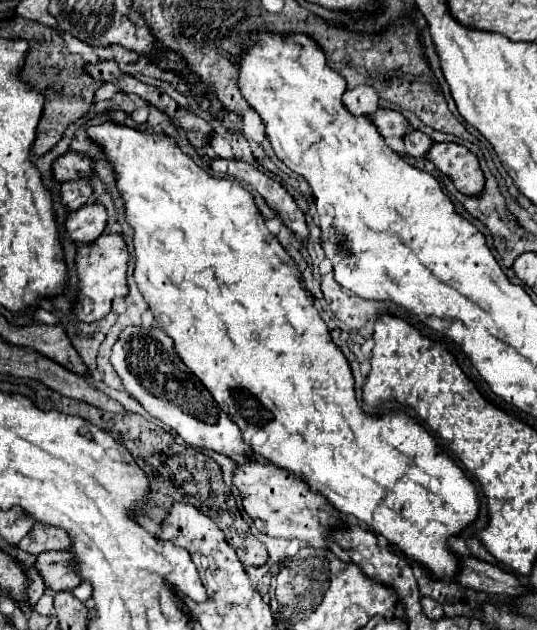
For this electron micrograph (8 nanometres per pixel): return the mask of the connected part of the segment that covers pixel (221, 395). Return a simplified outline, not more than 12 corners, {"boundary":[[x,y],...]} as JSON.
{"boundary":[[88,138],[134,280],[260,458],[438,578],[472,480],[366,414],[254,196]]}

